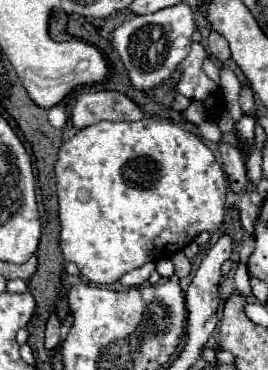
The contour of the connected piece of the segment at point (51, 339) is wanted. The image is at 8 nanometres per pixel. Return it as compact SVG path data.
M51 316L45 328L45 348L53 350L59 344L59 330L61 330L61 322L57 320L57 316Z

